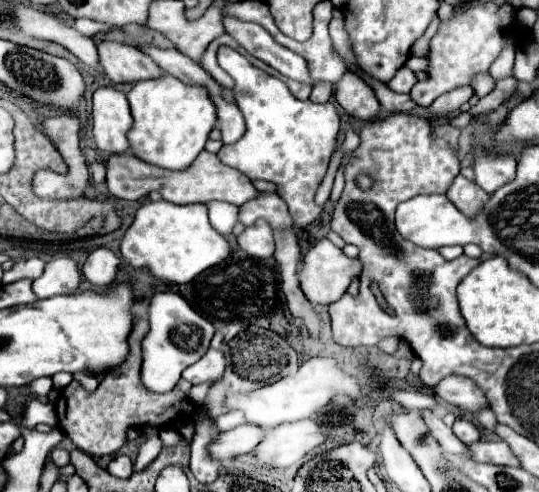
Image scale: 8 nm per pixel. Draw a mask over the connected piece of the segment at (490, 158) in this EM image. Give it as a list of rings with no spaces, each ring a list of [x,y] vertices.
[[[482,150],[474,154],[476,154],[476,160],[474,160],[476,184],[484,192],[494,194],[500,186],[516,178],[516,160],[512,156],[498,156]]]

